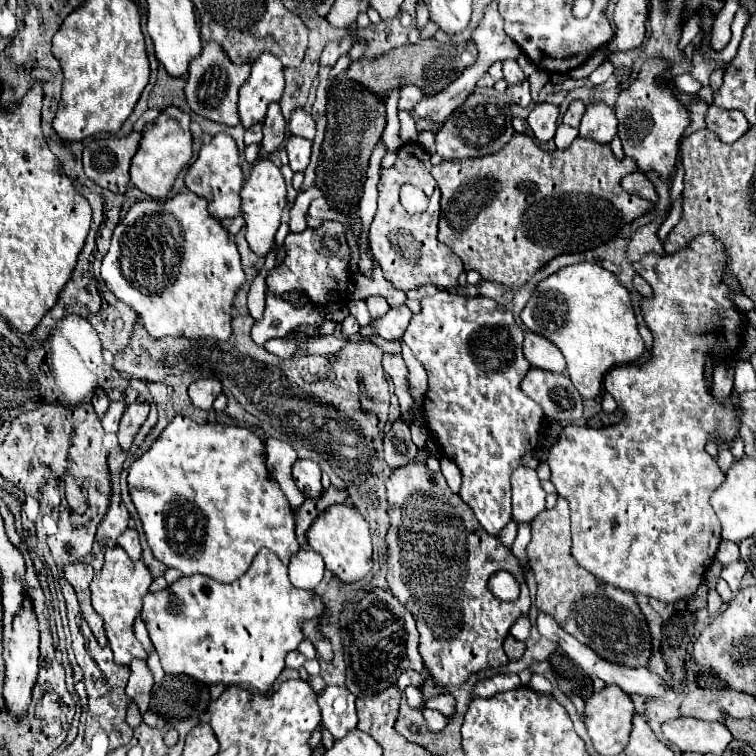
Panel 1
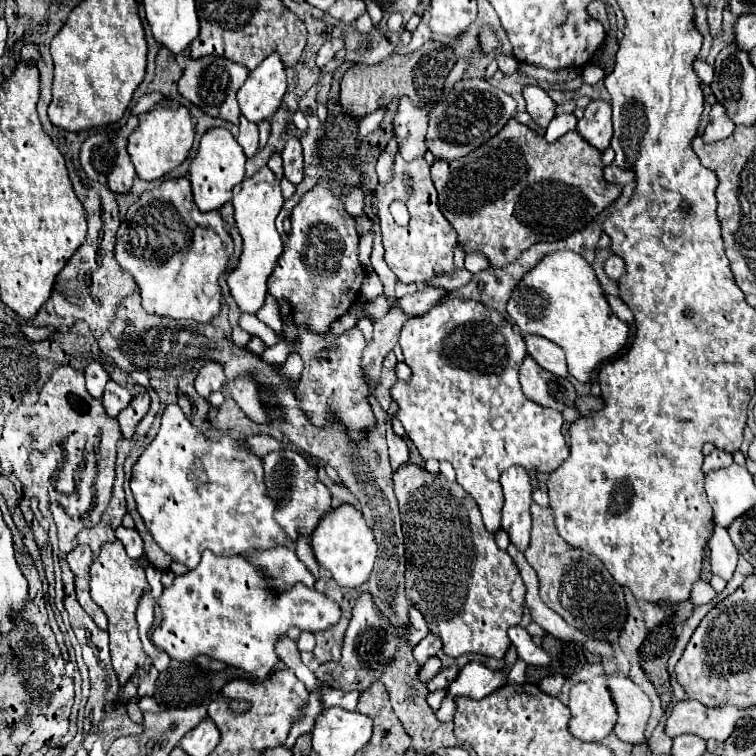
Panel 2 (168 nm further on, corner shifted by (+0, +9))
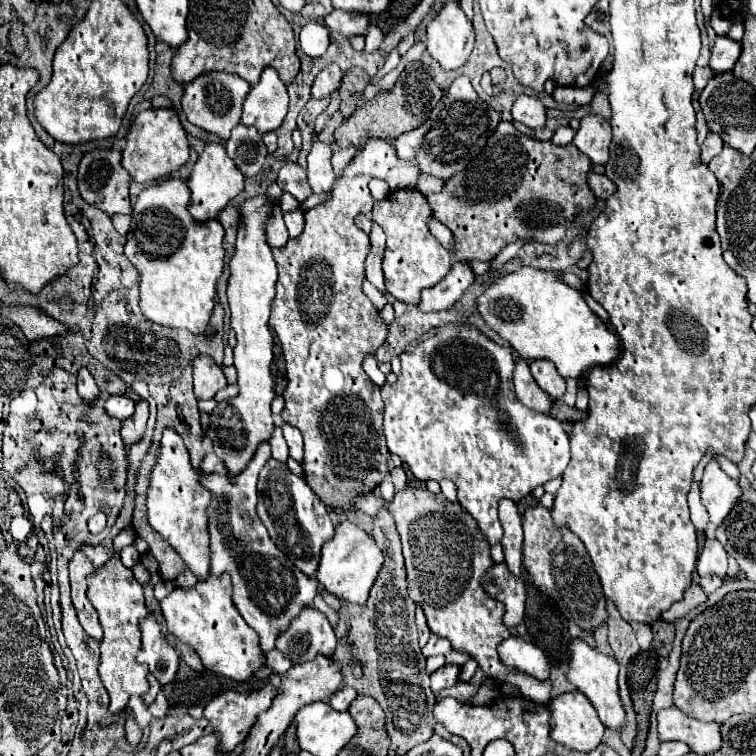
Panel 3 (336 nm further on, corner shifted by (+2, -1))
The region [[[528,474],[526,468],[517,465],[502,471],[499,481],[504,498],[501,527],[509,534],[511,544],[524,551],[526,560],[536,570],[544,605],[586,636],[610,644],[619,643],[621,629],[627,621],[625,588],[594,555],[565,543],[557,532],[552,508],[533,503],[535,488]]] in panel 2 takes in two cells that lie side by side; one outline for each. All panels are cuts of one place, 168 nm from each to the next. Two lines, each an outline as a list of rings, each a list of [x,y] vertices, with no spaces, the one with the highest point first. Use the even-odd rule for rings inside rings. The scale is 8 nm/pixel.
[[[511,466],[502,471],[500,485],[504,504],[501,527],[509,534],[511,544],[525,551],[531,538],[533,488],[529,472],[521,466]]]
[[[533,503],[531,514],[531,538],[524,556],[536,570],[540,580],[539,595],[544,605],[586,636],[610,644],[619,643],[621,629],[627,621],[625,588],[594,555],[565,543],[557,532],[552,508]]]

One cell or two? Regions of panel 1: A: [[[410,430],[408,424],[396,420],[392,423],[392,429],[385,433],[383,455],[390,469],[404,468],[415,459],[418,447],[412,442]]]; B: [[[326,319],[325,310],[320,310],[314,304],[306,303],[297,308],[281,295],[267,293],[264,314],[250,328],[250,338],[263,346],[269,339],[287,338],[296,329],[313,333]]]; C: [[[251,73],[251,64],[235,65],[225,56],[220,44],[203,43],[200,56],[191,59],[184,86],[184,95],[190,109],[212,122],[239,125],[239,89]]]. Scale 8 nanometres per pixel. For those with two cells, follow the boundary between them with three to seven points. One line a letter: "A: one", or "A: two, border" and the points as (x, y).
A: one
B: one
C: one

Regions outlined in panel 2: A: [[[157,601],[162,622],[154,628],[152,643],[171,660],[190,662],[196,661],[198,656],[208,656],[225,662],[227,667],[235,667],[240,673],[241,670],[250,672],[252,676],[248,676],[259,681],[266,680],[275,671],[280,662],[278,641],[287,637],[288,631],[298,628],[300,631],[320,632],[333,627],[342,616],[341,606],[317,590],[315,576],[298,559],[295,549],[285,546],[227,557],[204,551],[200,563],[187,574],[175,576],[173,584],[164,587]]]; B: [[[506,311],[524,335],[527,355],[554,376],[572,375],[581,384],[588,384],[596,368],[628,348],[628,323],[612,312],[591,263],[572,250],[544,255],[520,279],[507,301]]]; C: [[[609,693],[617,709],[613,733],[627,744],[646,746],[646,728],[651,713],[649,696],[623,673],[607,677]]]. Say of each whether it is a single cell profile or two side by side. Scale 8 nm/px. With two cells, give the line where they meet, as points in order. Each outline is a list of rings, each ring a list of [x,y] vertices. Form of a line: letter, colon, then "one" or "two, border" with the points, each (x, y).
A: two, border (244, 555), (255, 566), (265, 571), (276, 588), (285, 588), (296, 581), (314, 587)
B: two, border (524, 335), (534, 334), (555, 343), (564, 352), (564, 360), (569, 374)
C: one

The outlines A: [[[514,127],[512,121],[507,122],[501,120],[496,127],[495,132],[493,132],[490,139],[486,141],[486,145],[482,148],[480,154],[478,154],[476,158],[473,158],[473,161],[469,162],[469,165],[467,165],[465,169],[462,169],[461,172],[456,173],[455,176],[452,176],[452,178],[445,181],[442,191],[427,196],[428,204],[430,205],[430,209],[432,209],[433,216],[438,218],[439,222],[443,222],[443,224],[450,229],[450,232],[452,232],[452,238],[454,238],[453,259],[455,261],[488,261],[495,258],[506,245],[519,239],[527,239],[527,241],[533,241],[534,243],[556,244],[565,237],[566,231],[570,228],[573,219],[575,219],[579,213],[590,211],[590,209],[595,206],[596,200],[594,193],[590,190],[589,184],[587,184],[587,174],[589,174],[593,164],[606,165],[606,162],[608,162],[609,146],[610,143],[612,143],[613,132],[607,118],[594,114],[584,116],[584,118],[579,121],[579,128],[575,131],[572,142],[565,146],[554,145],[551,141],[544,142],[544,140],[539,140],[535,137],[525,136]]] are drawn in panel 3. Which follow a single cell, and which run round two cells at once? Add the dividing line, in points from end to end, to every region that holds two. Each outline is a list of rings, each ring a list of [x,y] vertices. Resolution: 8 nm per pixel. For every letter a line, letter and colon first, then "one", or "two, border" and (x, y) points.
A: two, border (571, 143), (583, 153), (592, 164)

